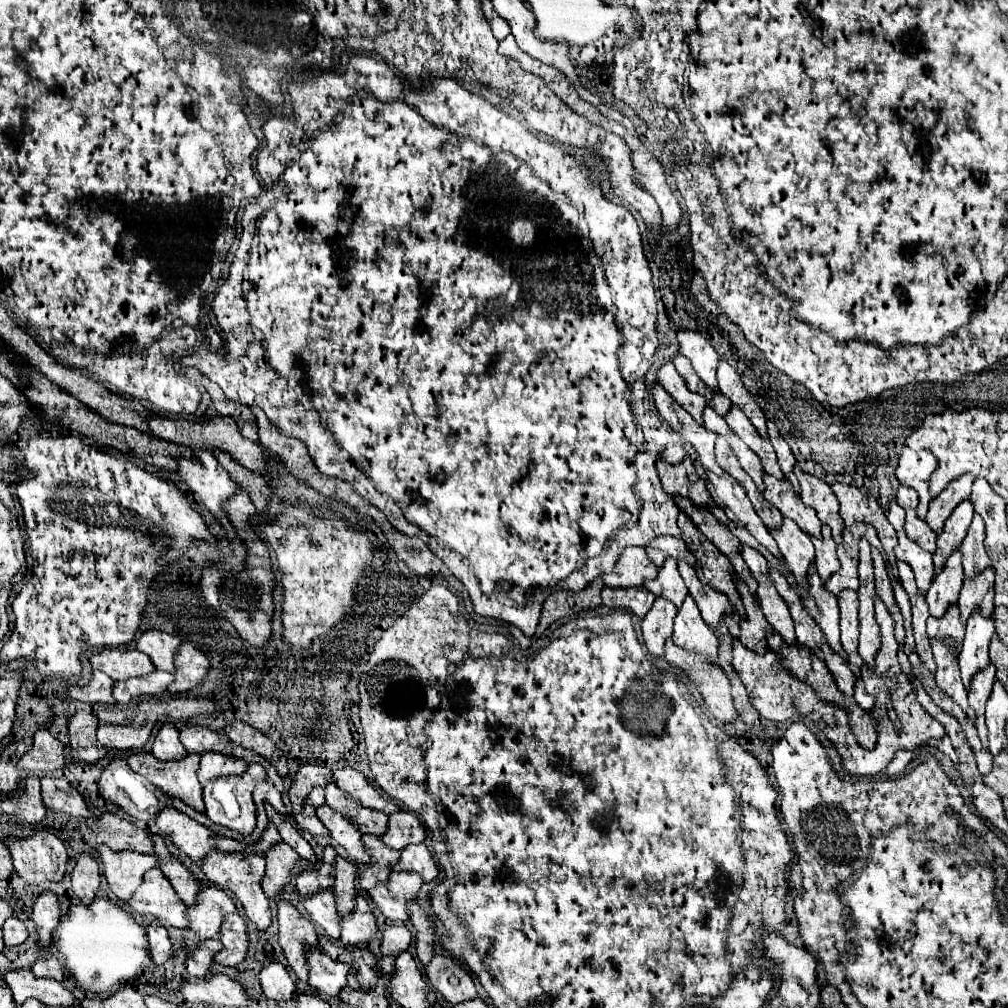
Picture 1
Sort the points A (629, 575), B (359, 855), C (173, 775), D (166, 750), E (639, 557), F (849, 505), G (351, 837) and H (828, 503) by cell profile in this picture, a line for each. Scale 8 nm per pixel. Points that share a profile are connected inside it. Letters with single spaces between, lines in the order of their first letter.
A E
B G
C
D
F
H

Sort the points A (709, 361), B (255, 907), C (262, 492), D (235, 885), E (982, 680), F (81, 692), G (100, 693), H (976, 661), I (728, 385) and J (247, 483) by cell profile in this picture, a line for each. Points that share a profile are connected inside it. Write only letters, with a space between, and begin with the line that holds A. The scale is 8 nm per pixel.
A
B D
C J
E
F G
H
I

